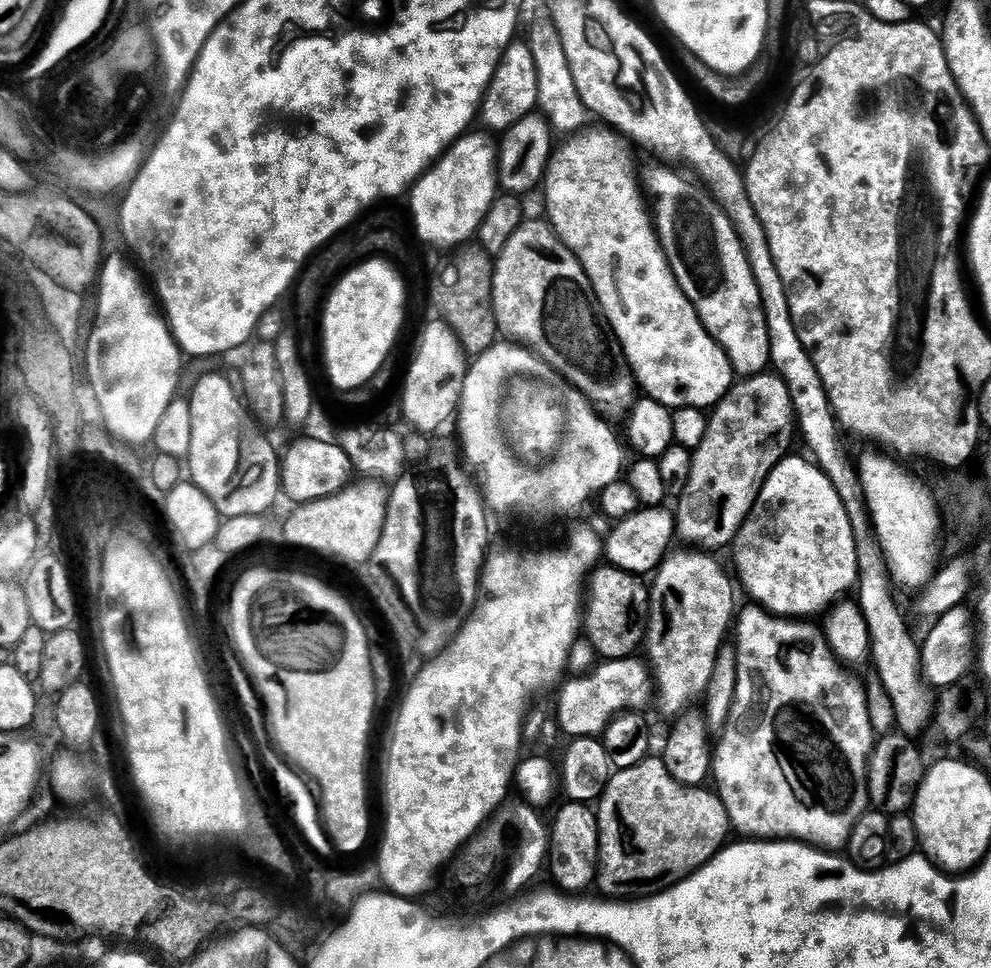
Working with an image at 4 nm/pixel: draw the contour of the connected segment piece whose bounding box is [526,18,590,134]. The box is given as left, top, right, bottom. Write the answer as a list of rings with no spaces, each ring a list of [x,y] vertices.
[[[539,18],[533,21],[527,31],[526,43],[530,54],[534,54],[534,66],[538,66],[539,111],[557,133],[571,134],[581,131],[589,123],[590,115],[578,96],[577,87],[574,86],[570,62],[554,22],[549,18]]]

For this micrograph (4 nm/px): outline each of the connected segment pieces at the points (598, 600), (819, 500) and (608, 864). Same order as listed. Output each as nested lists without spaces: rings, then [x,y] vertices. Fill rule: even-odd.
[[[611,566],[597,567],[590,577],[582,628],[594,651],[604,660],[626,660],[641,651],[648,631],[650,588],[639,575]]]
[[[789,454],[785,456],[784,459],[781,460],[778,466],[774,466],[774,470],[766,478],[766,482],[762,486],[762,490],[760,491],[760,496],[758,499],[756,499],[756,505],[752,508],[752,512],[746,518],[746,522],[744,523],[744,525],[740,527],[740,533],[736,535],[736,539],[734,541],[734,549],[735,548],[736,548],[736,572],[737,572],[737,573],[735,572],[735,575],[738,577],[738,580],[739,580],[738,575],[740,575],[741,581],[739,580],[739,583],[742,585],[742,588],[743,588],[742,583],[744,583],[745,590],[748,591],[749,594],[752,595],[754,599],[756,599],[753,601],[755,601],[755,603],[759,605],[759,607],[767,608],[768,611],[771,612],[773,616],[779,616],[781,618],[816,618],[812,616],[818,615],[817,617],[819,617],[821,613],[831,608],[832,605],[837,603],[837,601],[839,601],[841,598],[847,597],[849,595],[848,591],[850,591],[851,588],[853,591],[853,589],[855,589],[858,584],[858,550],[854,546],[854,530],[850,526],[850,518],[846,514],[846,506],[842,506],[842,498],[838,494],[838,490],[836,489],[836,487],[834,487],[834,485],[832,485],[832,483],[830,482],[830,478],[828,477],[828,475],[826,475],[825,472],[823,472],[823,470],[820,469],[820,467],[818,467],[817,464],[813,462],[811,459],[805,458],[805,460],[803,460],[802,457],[795,456],[795,454]]]
[[[656,754],[629,768],[613,771],[596,812],[600,831],[600,871],[596,873],[595,887],[601,888],[604,891],[601,893],[608,898],[647,898],[679,884],[703,864],[710,863],[725,847],[730,825],[726,806],[719,795],[706,789],[676,781]]]

